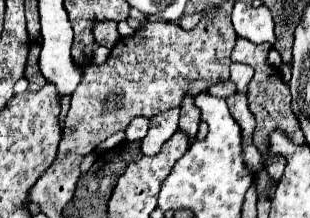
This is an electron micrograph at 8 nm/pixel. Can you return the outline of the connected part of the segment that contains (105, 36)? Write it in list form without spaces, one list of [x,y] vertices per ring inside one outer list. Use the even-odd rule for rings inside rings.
[[[98,21],[94,27],[94,37],[98,45],[104,45],[112,49],[120,40],[120,34],[117,29],[117,23],[114,21]]]

